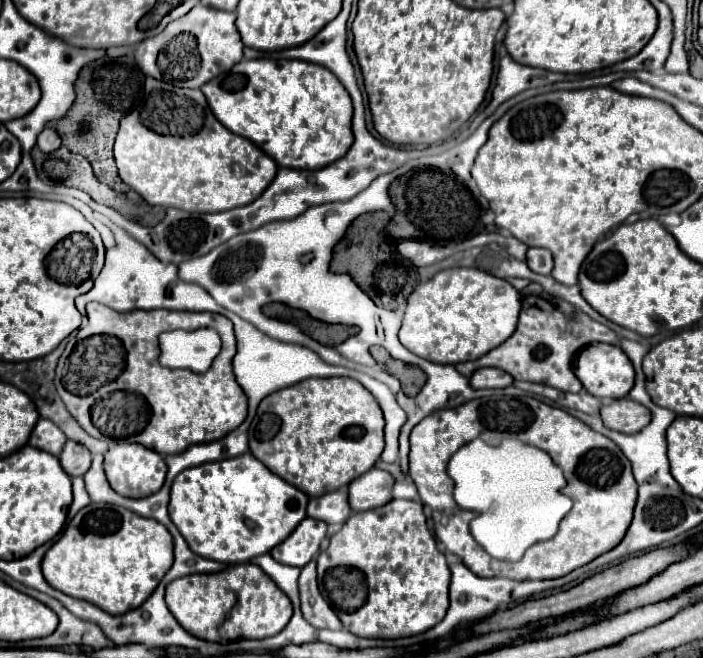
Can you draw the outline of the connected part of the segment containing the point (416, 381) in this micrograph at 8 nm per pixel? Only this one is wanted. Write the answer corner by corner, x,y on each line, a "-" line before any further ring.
372,346
370,354
376,362
380,362
380,366
386,372
390,372
392,376
396,376
400,380
402,392
406,396
416,396
422,390
422,386
426,384
426,374
418,366
410,366
410,364
404,364
404,362
398,362
398,360
390,358
388,352
380,346

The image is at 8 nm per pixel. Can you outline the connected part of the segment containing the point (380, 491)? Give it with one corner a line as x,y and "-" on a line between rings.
380,468
368,470
366,474
358,476
348,484
350,508
354,512
364,512
388,504
392,500
394,482
396,480

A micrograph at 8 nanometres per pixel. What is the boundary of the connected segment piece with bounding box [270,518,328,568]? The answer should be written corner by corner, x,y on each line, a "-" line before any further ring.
304,518
302,524
298,524
298,528
270,554
274,556
274,560
286,566
302,568
320,550
322,540
326,538
326,530
328,526
324,522
314,518

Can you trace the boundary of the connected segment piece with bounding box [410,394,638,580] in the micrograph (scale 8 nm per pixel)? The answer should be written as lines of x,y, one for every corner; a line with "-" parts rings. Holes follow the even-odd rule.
502,394
476,398
452,410
436,410
418,422
410,434
410,478
418,488
422,503
434,512
436,538
440,538
448,552
456,554
476,576
504,576
512,580
560,578
614,548
632,522
638,490
630,462
610,438
590,430
568,412
548,406
532,396
512,398
-
474,438
482,438
490,446
500,444
504,438
516,438
524,444
536,446
548,452
566,476
562,492
574,502
572,510
562,518
558,534
552,540
536,542
518,562
492,558
470,532
470,520
474,514
454,508
458,506
452,496
454,482
450,480
446,466
452,454

